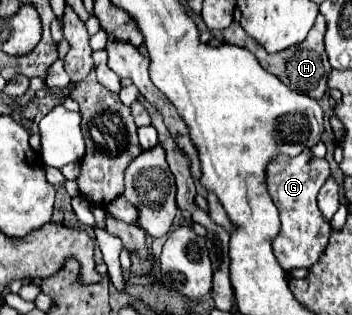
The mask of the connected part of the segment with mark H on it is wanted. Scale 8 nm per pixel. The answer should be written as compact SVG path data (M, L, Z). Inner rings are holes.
M318 16L318 18L316 18L316 24L312 26L312 30L308 32L308 36L306 36L300 44L296 44L294 48L282 50L282 52L278 52L278 54L268 54L254 38L250 38L250 36L240 28L238 22L232 22L232 24L224 30L224 40L226 40L228 44L242 46L242 48L250 50L252 54L256 54L258 60L260 60L260 64L262 64L262 68L266 68L270 74L274 74L276 78L280 78L288 88L292 88L292 90L296 90L296 92L300 92L300 94L306 94L306 96L310 96L312 100L320 100L320 98L324 98L324 94L328 92L326 80L328 80L330 70L332 70L332 66L330 66L330 62L328 62L328 56L326 56L326 52L324 52L324 40L322 40L322 38L324 38L324 32L326 32L324 28L326 28L326 22L322 20L322 16Z

